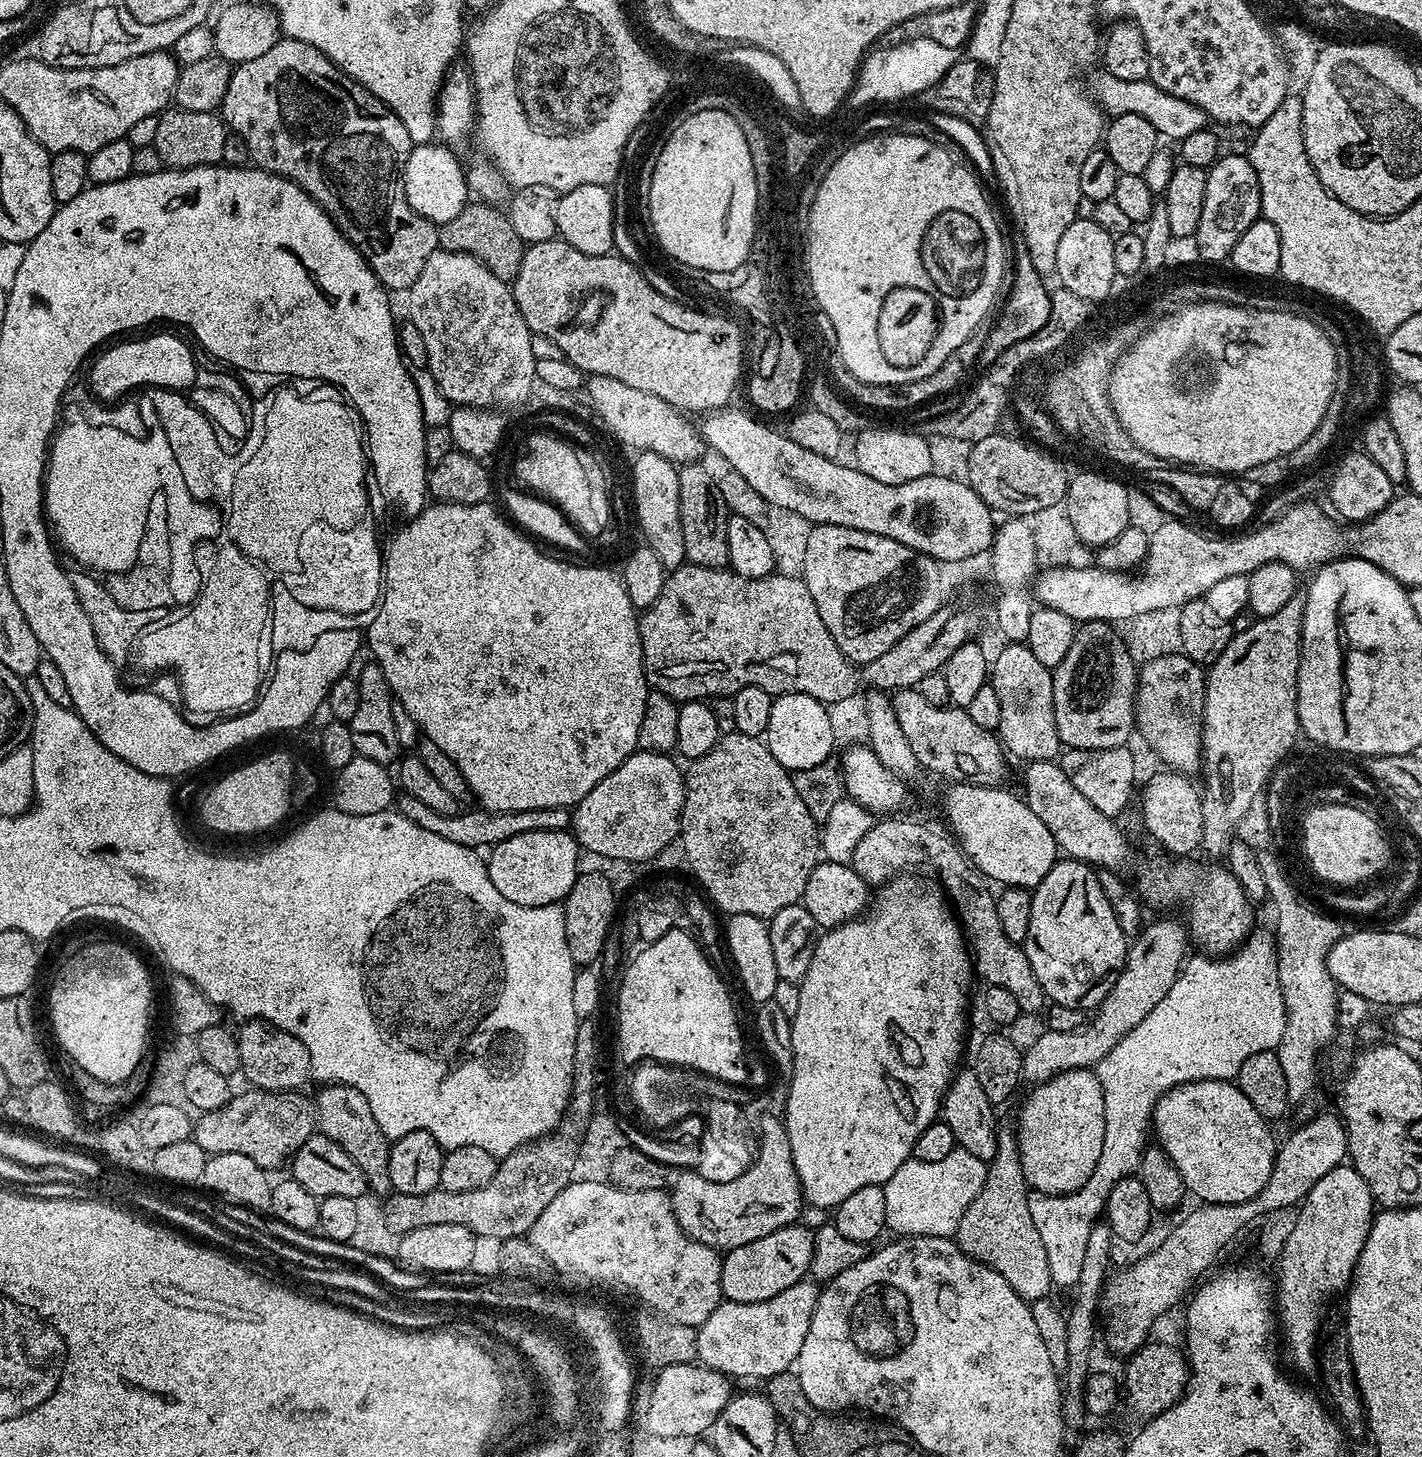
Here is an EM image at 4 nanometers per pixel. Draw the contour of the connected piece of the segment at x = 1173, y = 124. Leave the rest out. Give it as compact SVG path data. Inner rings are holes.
M1106 71L1099 73L1096 80L1096 88L1100 91L1098 103L1109 117L1122 114L1138 114L1138 118L1146 118L1150 126L1164 139L1173 142L1185 140L1194 130L1202 130L1209 127L1208 115L1198 106L1186 102L1182 98L1174 98L1174 94L1166 94L1166 90L1158 90L1151 80L1139 80L1138 82L1125 82L1122 78L1114 78L1114 74Z

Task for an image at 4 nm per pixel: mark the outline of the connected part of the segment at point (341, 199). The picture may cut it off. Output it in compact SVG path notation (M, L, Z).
M282 38L277 44L270 46L266 54L261 54L258 58L250 58L250 62L233 67L230 86L226 86L226 94L218 112L225 125L246 142L246 150L249 151L251 163L255 167L264 168L276 176L285 176L287 180L292 180L302 190L306 190L306 194L310 194L314 202L318 202L328 211L328 216L335 222L337 230L363 254L368 265L372 267L373 274L380 279L385 288L393 293L404 294L414 286L414 282L418 282L418 274L422 274L422 266L426 266L426 258L430 258L430 254L434 254L440 248L438 228L426 218L422 218L422 214L415 212L410 202L406 202L404 167L414 145L410 134L406 134L406 126L402 126L402 118L391 112L377 96L370 94L370 90L366 90L358 81L349 78L334 62L330 62L330 58L326 58L326 54L322 54L322 50L306 42Z

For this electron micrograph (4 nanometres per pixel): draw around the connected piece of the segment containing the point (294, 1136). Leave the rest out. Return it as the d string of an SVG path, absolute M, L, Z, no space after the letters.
M252 1088L248 1092L237 1091L232 1099L213 1112L201 1112L194 1120L194 1138L202 1150L213 1156L218 1154L246 1154L253 1162L258 1162L266 1170L280 1168L289 1163L292 1155L317 1131L316 1110L311 1099L303 1095L303 1091L295 1092L267 1092L261 1088Z

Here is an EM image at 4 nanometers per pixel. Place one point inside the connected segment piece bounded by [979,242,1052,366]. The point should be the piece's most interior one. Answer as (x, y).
(1028, 306)

